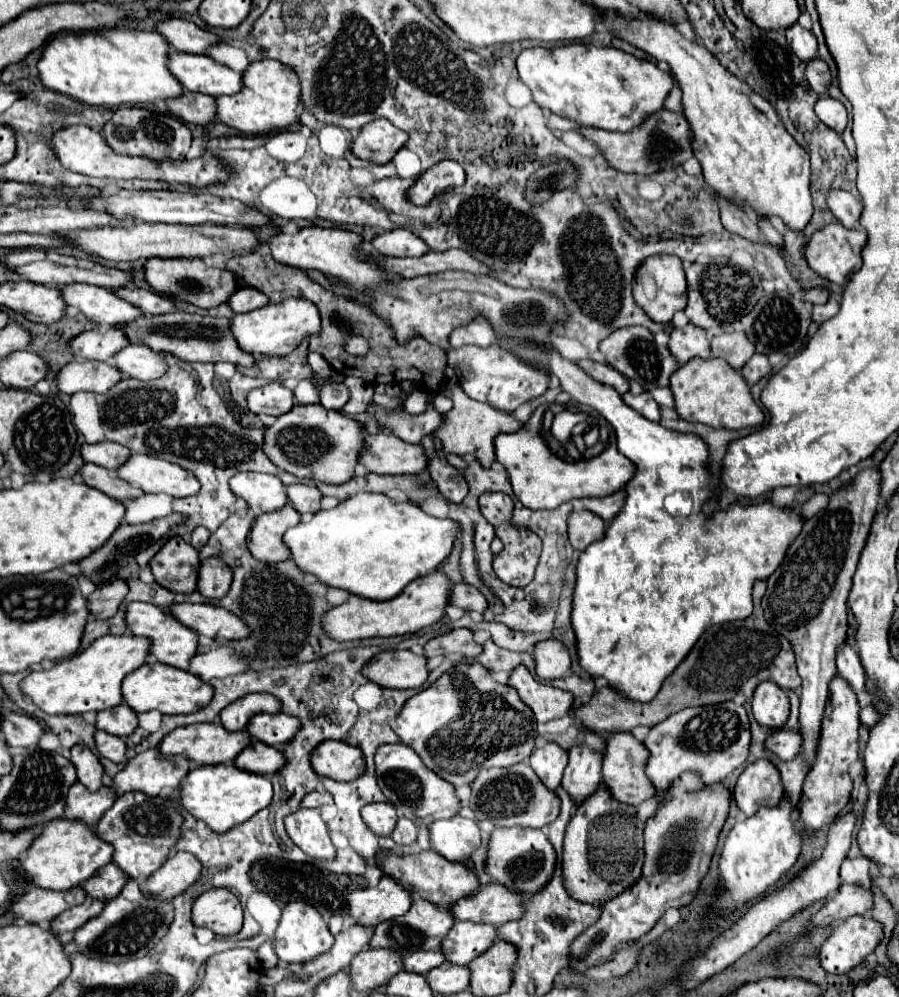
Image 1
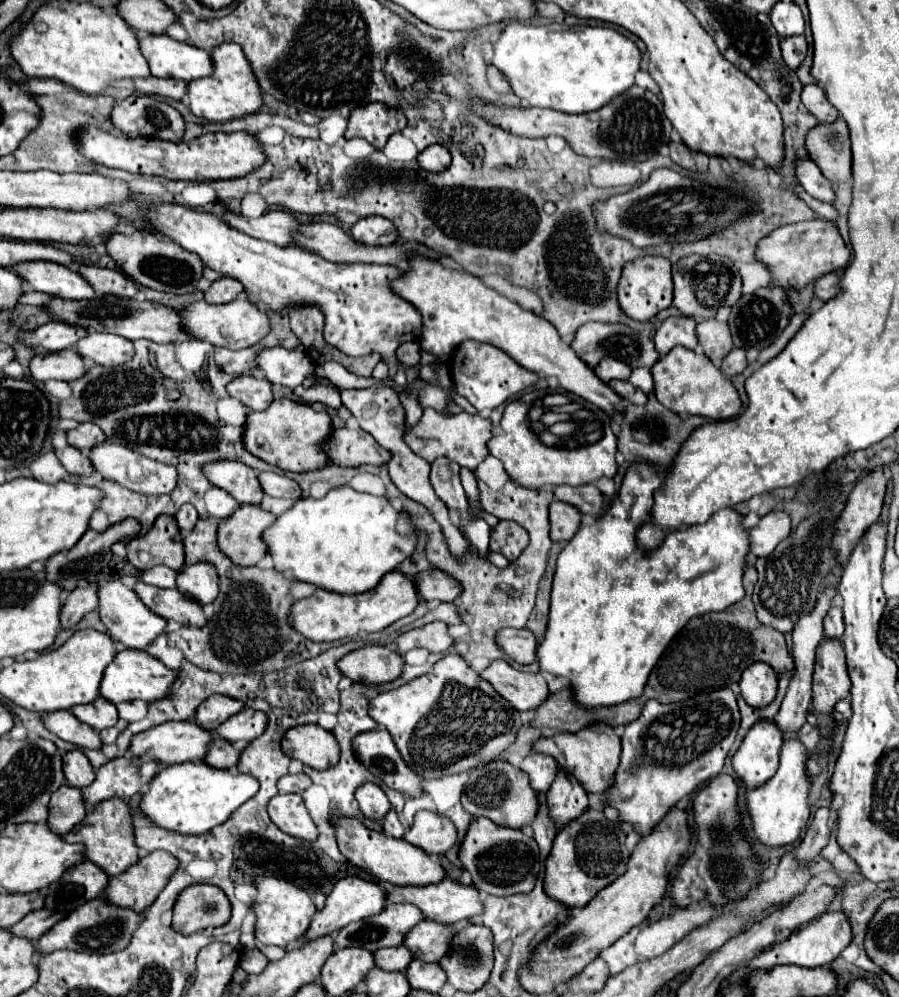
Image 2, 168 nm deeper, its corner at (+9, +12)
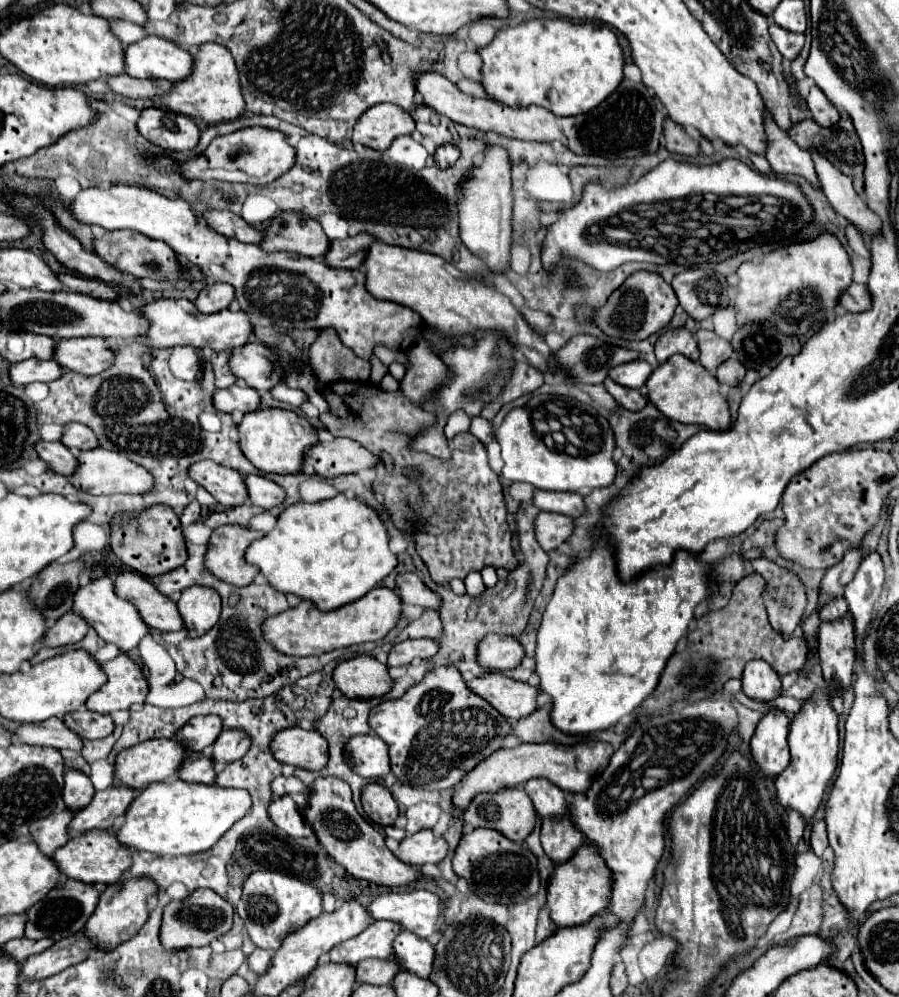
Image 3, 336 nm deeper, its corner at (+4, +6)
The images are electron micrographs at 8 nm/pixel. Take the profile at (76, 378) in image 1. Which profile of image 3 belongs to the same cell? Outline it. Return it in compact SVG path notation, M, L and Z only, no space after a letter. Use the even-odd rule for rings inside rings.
M31 358L27 362L17 362L11 366L9 370L11 374L11 380L13 384L33 384L33 382L53 382L53 380L59 380L63 376L63 368L59 366L59 362L53 362L53 360L37 360L37 358Z

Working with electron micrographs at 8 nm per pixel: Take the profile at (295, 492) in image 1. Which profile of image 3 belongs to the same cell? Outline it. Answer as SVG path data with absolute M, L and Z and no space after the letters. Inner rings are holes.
M247 474L245 482L247 482L251 504L255 504L255 506L273 508L273 506L283 504L287 498L287 492L281 486L277 486L273 480L267 480L263 476Z

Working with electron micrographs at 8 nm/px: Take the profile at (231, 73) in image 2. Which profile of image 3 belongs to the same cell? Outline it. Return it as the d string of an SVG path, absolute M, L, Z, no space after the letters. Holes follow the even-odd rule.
M201 44L199 54L195 56L195 70L191 78L177 82L171 94L161 98L161 104L177 114L203 120L207 124L219 124L239 118L245 112L245 98L241 92L239 70L233 54L219 44Z

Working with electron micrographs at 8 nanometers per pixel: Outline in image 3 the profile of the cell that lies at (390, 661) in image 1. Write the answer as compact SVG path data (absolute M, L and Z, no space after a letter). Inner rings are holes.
M363 654L341 662L333 672L333 680L347 698L381 698L393 688L387 664Z

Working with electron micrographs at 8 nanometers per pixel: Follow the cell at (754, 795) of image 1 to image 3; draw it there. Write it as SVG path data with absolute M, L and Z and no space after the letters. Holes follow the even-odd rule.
M769 712L757 724L751 738L751 758L767 778L777 778L789 766L789 718Z

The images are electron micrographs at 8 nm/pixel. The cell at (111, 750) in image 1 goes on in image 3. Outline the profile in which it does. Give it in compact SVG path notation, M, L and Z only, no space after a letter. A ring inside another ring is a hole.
M49 718L47 722L35 722L35 724L21 724L17 736L25 744L51 746L57 750L69 748L81 752L83 748L83 738L75 734L71 728L67 728L61 718Z

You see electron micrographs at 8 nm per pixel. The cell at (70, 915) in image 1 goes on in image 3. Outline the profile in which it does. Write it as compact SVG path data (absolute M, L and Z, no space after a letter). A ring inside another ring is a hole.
M15 938L15 940L9 940L5 944L5 952L15 958L17 962L25 962L31 954L37 954L41 950L47 950L49 946L53 944L51 938L43 938L43 940L29 940L29 938Z

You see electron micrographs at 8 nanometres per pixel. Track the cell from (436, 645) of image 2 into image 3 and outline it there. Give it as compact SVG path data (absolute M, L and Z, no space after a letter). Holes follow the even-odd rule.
M415 638L399 642L391 648L387 666L407 666L413 660L429 660L439 652L439 644L431 638Z

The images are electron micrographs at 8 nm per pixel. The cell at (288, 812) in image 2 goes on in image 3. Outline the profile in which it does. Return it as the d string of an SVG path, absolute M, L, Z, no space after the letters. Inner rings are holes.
M291 796L275 798L269 806L269 816L279 830L293 838L307 838L313 834L311 826L305 822L303 814L297 810L297 804L291 800Z

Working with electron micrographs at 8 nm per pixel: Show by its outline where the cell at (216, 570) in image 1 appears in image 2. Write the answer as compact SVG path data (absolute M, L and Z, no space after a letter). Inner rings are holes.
M192 564L178 572L178 590L196 600L198 604L210 604L218 596L218 574L210 564Z

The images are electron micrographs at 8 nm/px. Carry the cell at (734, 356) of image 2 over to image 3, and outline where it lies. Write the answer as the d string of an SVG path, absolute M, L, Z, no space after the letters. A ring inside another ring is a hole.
M729 358L727 362L723 362L723 366L719 366L717 380L727 386L739 386L745 374L747 374L747 368L737 358Z

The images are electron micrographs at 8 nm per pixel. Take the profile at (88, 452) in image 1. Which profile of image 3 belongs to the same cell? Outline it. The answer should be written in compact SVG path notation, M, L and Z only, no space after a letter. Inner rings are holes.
M67 424L61 442L69 450L75 450L75 452L79 452L79 450L91 450L91 448L99 446L97 436L85 424Z

